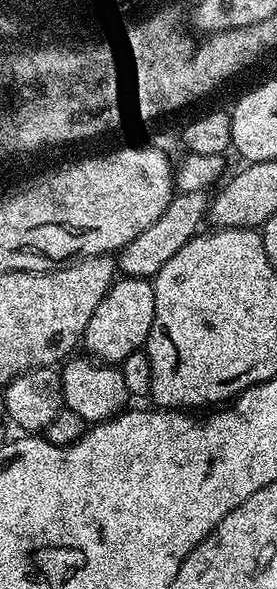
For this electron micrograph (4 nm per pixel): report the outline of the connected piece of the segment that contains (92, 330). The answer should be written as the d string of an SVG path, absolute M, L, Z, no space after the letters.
M125 277L113 280L112 288L94 307L94 315L90 315L90 323L86 323L86 331L82 345L95 360L101 363L118 363L126 359L134 351L144 349L148 344L150 327L154 323L154 291L152 281L142 277Z

